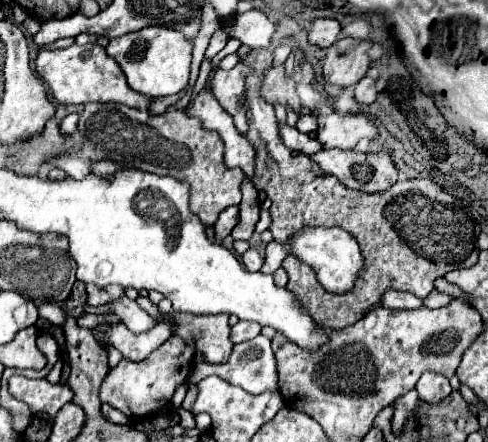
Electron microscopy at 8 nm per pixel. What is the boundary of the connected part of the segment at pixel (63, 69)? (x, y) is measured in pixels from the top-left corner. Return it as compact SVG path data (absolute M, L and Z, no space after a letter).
M72 44L66 50L40 50L36 58L36 72L42 80L46 80L52 96L60 104L88 104L88 102L118 102L138 110L150 110L150 102L154 98L146 98L140 92L134 92L120 66L106 56L104 48L98 44L76 46Z

